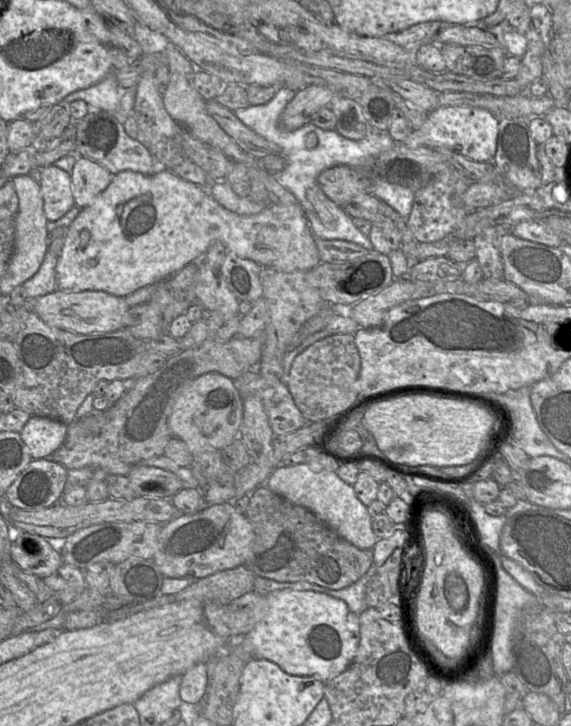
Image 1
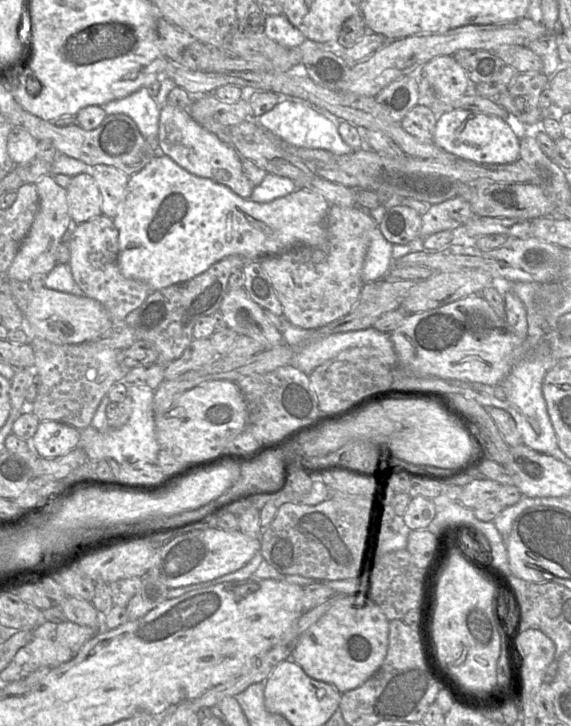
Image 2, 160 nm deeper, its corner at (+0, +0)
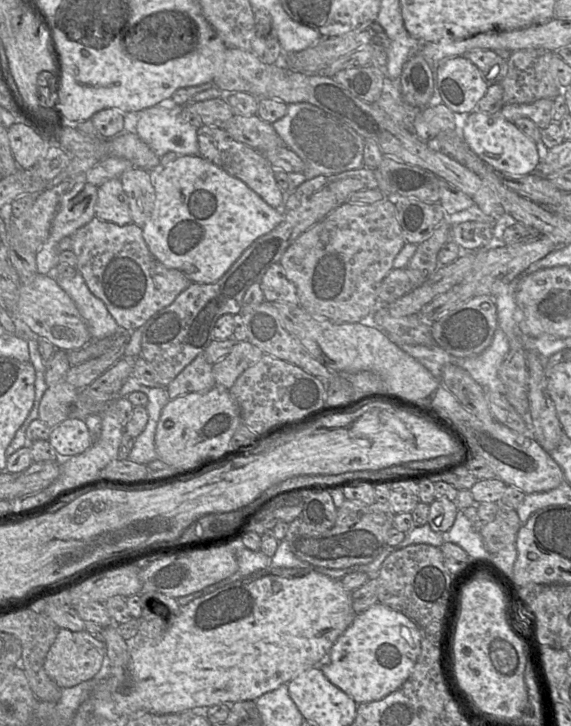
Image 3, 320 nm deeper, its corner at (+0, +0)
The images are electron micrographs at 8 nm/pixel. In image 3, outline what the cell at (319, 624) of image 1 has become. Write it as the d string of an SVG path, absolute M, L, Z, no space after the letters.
M376 603L361 613L357 613L351 625L344 631L344 633L337 639L337 641L332 646L329 654L324 660L324 665L319 666L324 673L324 675L337 687L343 690L346 694L348 694L355 702L358 704L372 702L380 700L390 693L396 691L398 688L402 686L402 684L409 678L411 675L416 662L421 654L421 642L422 642L422 628L416 624L409 617L404 615L403 613L394 610L388 606L385 606L380 603Z

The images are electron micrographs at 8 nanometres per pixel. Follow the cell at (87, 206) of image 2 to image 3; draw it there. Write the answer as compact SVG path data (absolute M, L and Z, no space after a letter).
M119 179L98 186L95 218L117 225L132 223L127 196Z

